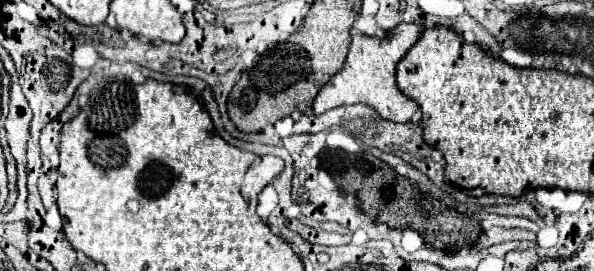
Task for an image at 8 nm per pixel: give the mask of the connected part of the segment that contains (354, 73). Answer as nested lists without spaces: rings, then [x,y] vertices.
[[[401,23],[395,29],[391,29],[383,39],[361,35],[361,33],[353,35],[353,43],[349,47],[345,67],[331,77],[331,81],[317,93],[313,101],[315,113],[325,113],[339,105],[367,103],[383,119],[389,119],[395,123],[409,121],[413,113],[419,109],[419,105],[399,91],[395,69],[397,69],[397,63],[405,57],[405,53],[417,43],[419,35],[421,35],[421,27],[417,23]]]

